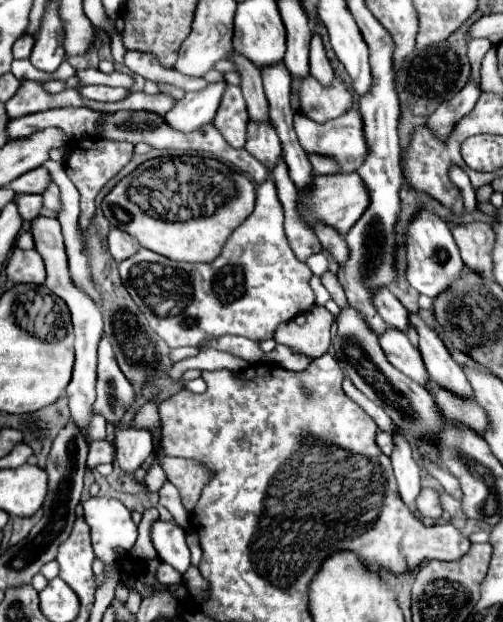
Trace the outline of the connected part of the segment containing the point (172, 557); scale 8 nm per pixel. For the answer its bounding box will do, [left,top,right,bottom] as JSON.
[152,521,190,575]

